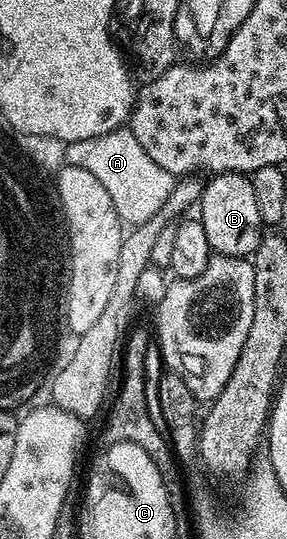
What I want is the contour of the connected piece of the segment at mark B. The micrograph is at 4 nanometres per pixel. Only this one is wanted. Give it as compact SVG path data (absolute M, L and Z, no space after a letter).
M219 173L212 179L215 180L204 186L203 197L197 204L197 218L203 224L205 237L209 237L212 252L240 257L253 256L264 237L265 228L261 213L257 213L257 201L253 197L250 178L243 173Z

